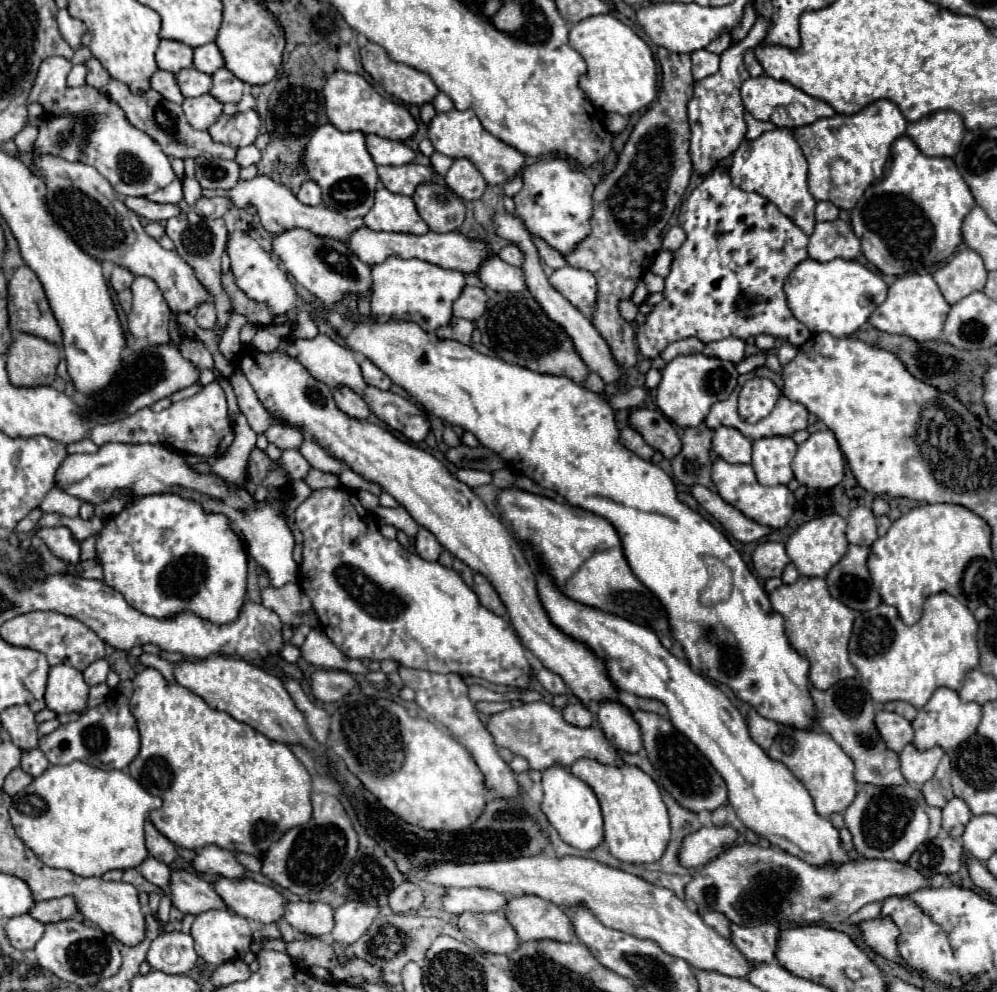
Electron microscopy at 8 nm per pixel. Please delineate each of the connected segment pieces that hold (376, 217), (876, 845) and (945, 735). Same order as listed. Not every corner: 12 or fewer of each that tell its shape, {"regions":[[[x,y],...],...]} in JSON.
{"regions":[[[375,192],[365,226],[383,232],[429,232],[411,196]],[[863,784],[843,812],[855,850],[905,864],[941,830],[915,784]],[[939,688],[913,720],[919,750],[955,748],[977,732],[981,706]]]}

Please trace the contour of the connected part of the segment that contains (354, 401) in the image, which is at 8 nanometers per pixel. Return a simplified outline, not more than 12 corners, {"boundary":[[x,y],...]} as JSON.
{"boundary":[[347,386],[333,390],[335,404],[351,418],[367,420],[367,402]]}

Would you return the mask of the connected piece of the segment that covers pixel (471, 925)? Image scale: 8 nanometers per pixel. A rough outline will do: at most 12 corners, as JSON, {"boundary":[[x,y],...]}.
{"boundary":[[463,912],[457,926],[483,952],[519,944],[501,912]]}

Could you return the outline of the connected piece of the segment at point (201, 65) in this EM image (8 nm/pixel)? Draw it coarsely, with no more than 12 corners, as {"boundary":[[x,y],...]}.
{"boundary":[[215,42],[193,50],[193,66],[213,74],[223,68],[223,56]]}

